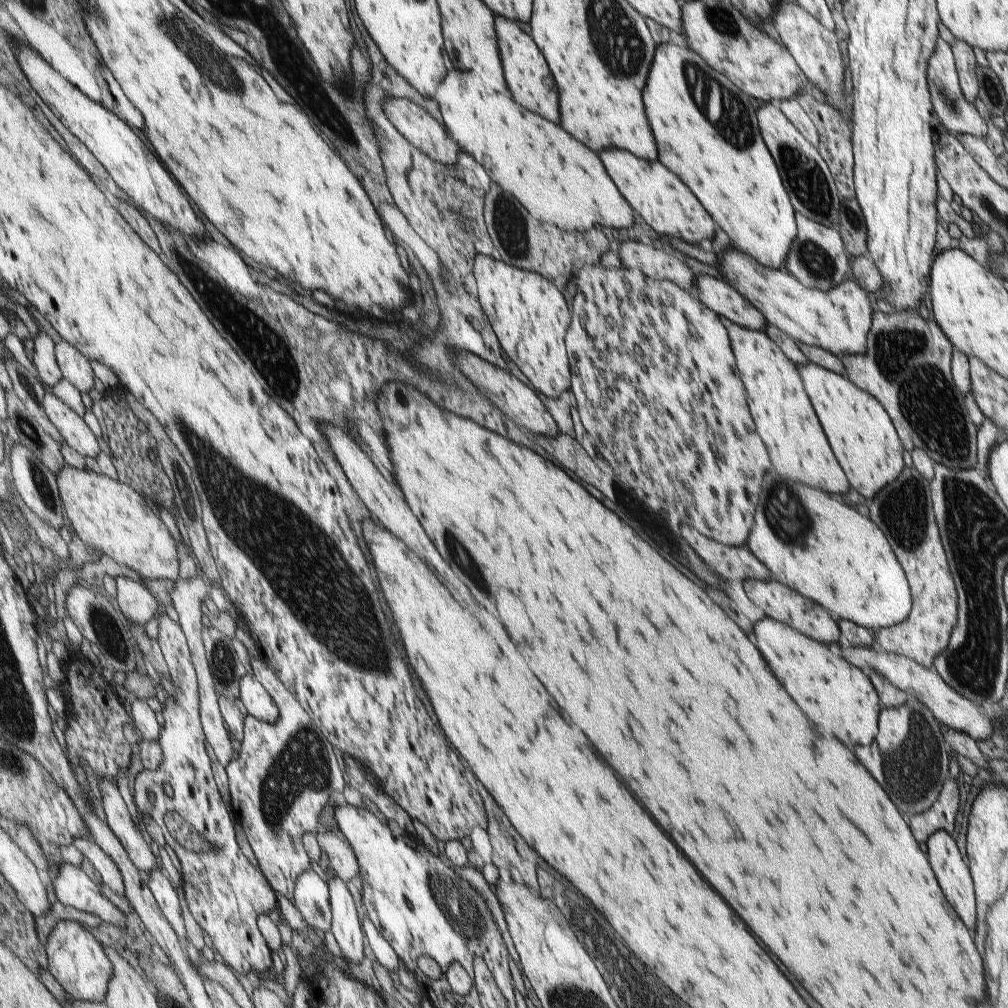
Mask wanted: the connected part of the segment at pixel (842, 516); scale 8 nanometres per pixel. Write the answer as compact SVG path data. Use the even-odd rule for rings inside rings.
M778 471L763 476L760 504L764 506L763 518L754 520L746 546L769 568L774 580L817 602L835 619L853 622L872 632L894 627L909 618L912 608L909 582L888 540L874 522L834 496L785 479Z

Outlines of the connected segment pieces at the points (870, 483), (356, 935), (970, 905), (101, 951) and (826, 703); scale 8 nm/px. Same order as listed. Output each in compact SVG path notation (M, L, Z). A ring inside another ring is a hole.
M810 362L801 364L798 365L798 372L832 452L850 480L850 486L862 496L872 498L884 486L895 482L904 468L904 446L894 430L890 415L877 397L863 391L848 376L843 377L821 365Z
M337 876L330 882L331 903L333 906L333 930L331 935L336 938L339 954L344 959L360 964L364 960L364 933L356 913L352 894L346 881Z
M938 831L927 842L930 848L930 864L934 864L934 874L942 880L942 888L946 888L946 898L954 908L958 908L958 916L966 920L970 930L976 928L976 898L974 886L970 878L968 864L960 854L954 838L946 831Z
M62 920L49 934L45 946L52 960L49 970L72 998L93 1003L106 1003L115 966L105 946L90 932L89 928L74 920Z
M764 617L756 622L754 632L756 646L770 670L816 726L848 744L848 748L858 744L868 746L874 742L879 734L882 708L872 681L858 667L852 666L847 660L836 658L825 644L812 640L809 635L772 617Z

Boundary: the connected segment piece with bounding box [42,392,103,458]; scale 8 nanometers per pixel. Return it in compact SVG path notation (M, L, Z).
M48 392L42 404L48 414L47 420L57 428L65 443L79 450L84 456L100 456L103 450L100 439L83 416L70 408L64 400Z

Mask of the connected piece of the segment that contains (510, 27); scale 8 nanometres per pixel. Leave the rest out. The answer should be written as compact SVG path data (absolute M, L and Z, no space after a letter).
M497 16L498 48L500 48L500 60L504 62L505 81L509 85L510 96L526 110L538 110L546 116L546 120L558 124L560 122L560 110L558 110L558 94L554 86L544 90L544 84L554 84L550 67L542 52L534 40L518 28L516 22L506 17Z

